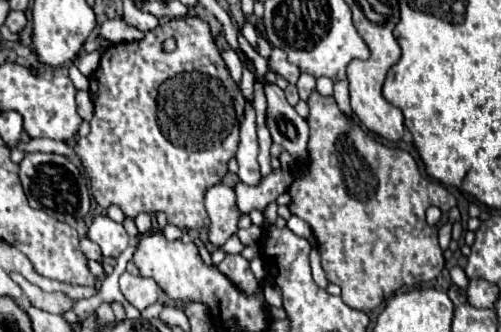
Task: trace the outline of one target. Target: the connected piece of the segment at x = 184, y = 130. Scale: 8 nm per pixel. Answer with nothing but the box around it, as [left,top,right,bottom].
[17,16,243,230]

